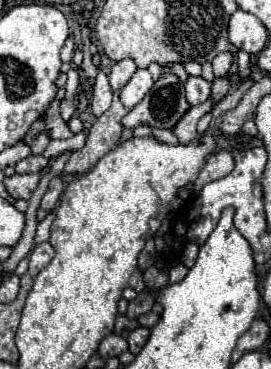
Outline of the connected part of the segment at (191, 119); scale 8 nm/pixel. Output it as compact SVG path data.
M212 100L204 102L202 106L194 106L194 108L190 108L190 110L184 114L182 122L178 122L178 126L174 128L174 134L176 134L176 138L180 140L180 144L188 144L188 142L192 142L192 140L198 136L196 124L198 124L198 120L200 120L206 112L210 112L210 108L212 108Z

